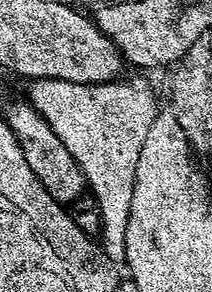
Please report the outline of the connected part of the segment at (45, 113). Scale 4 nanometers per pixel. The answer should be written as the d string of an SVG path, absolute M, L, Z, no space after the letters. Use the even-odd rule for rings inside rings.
M119 77L110 83L77 83L63 79L36 79L29 84L32 106L52 125L56 137L64 141L68 153L76 157L87 184L111 183L129 189L136 181L136 161L144 137L152 129L159 104L154 104L154 91L138 79Z

